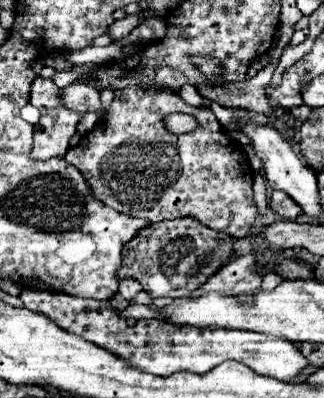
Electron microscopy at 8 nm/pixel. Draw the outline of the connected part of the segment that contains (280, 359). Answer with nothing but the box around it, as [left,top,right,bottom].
[20,289,308,381]

